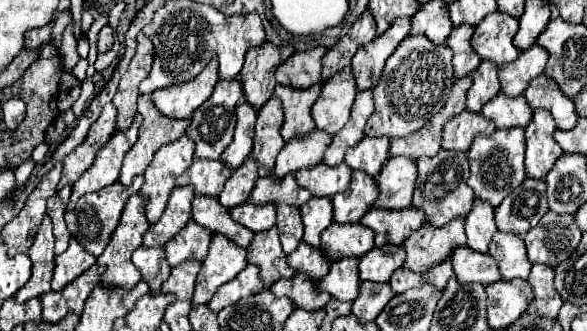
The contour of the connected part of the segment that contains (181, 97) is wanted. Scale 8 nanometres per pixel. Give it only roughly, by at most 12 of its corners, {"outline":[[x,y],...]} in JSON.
{"outline":[[218,62],[192,82],[152,92],[168,118],[192,118],[218,82]]}

